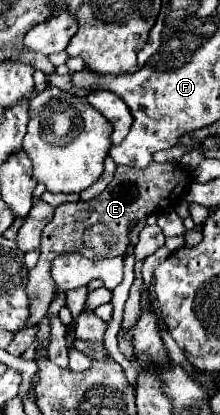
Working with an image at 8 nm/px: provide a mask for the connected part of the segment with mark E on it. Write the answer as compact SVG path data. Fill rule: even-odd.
M151 162L147 168L129 168L129 166L117 166L113 180L109 186L93 200L89 202L65 202L55 208L55 214L51 222L43 228L41 234L41 256L37 266L29 272L29 282L27 282L27 296L29 296L29 318L27 322L39 324L45 314L49 304L55 298L55 282L49 276L49 262L61 254L61 252L81 252L87 258L113 258L113 256L123 256L127 250L129 238L129 226L133 222L145 220L147 214L161 212L175 206L183 194L187 184L191 182L191 174L181 166L181 164L157 164Z

